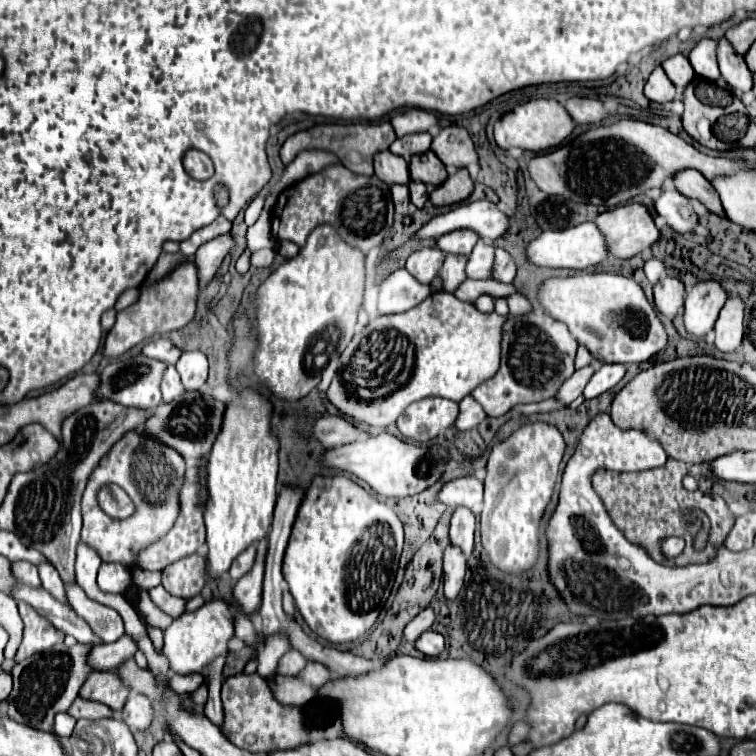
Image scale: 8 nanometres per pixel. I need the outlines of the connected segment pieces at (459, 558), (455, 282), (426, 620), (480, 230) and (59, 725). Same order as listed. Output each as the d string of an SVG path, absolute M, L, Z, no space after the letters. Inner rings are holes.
M448 545L444 551L444 595L454 599L464 587L466 557L456 545Z
M450 253L444 261L444 267L440 271L440 277L444 281L444 291L454 293L454 289L466 279L466 263L468 263L468 255L454 255Z
M428 607L428 609L424 609L422 613L418 613L406 627L404 627L404 639L406 641L410 641L410 643L414 643L424 631L428 631L430 627L432 627L432 623L434 623L434 611Z
M474 201L470 205L460 205L454 207L452 211L434 217L428 225L424 225L414 239L430 239L430 237L440 237L444 233L456 231L456 229L472 229L480 237L486 237L488 241L496 241L502 237L510 223L508 215L496 207L492 201Z
M58 713L56 721L54 721L54 731L56 731L56 735L66 739L66 737L72 735L74 725L76 725L76 719L70 713Z

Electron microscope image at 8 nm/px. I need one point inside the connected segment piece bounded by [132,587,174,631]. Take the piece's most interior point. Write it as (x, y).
(150, 614)

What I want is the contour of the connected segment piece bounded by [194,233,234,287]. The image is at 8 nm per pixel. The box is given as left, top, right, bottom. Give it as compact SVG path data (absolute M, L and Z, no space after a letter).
M224 233L218 235L216 239L208 241L206 245L202 245L196 255L194 255L194 265L198 267L200 273L200 287L208 285L210 279L214 277L214 273L218 271L224 255L234 247L234 237L232 233Z

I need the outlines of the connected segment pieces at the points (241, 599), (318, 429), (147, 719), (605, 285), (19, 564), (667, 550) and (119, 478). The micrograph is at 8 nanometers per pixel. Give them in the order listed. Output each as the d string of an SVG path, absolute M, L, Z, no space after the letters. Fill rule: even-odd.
M262 539L258 543L258 555L256 555L254 567L234 587L234 599L246 613L256 611L262 601L262 577L264 577L266 551L268 551L268 539Z
M322 417L314 423L314 437L318 437L318 441L328 449L356 439L366 439L368 435L370 433L364 427L356 427L344 417Z
M132 691L120 713L120 719L126 721L126 725L130 725L132 731L144 731L154 719L154 709L150 705L150 699L138 691Z
M582 273L576 277L554 277L540 285L538 301L554 319L568 325L580 345L586 345L602 363L642 363L662 351L668 333L642 287L612 273Z
M16 561L12 563L12 571L14 575L18 575L18 579L26 585L40 585L40 577L38 577L38 569L30 563L24 561Z
M668 537L661 542L661 551L668 558L674 558L681 554L684 547L684 540L677 540L677 537Z
M130 431L124 433L122 439L112 445L106 457L100 459L98 467L90 473L90 479L82 497L82 541L94 549L102 561L132 565L138 561L138 553L158 539L162 539L174 525L180 515L180 489L184 485L186 461L184 457L164 445L162 441L148 437L146 433ZM104 483L118 483L130 495L136 511L126 519L110 519L96 503L98 487Z

